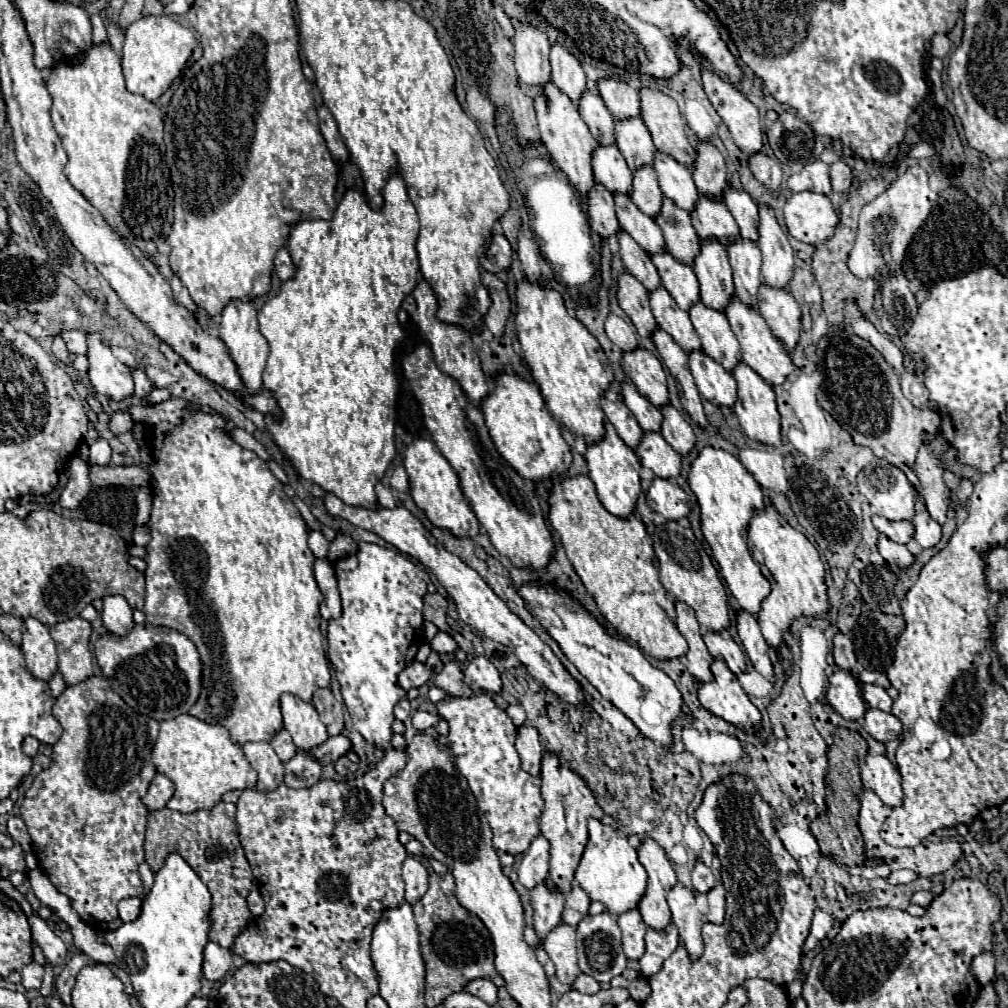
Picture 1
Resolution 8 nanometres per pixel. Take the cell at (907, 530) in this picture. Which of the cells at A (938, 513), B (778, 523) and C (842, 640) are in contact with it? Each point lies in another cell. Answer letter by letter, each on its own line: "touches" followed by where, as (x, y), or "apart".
A: apart
B: apart
C: apart

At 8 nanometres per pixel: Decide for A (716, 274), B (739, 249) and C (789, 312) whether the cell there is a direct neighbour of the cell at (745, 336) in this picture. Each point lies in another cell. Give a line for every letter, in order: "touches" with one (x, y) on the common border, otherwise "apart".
A: touches (729, 302)
B: touches (744, 303)
C: touches (772, 332)

